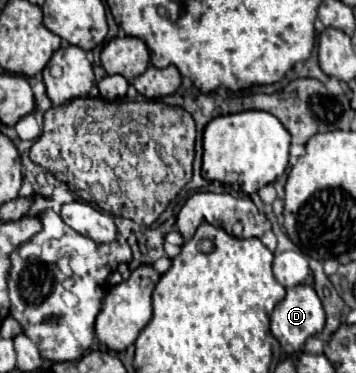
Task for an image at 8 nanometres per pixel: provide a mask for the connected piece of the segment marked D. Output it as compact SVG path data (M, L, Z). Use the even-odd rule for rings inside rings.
M310 284L286 288L286 296L276 304L272 316L272 334L286 354L296 354L308 336L324 328L324 310L316 290Z

